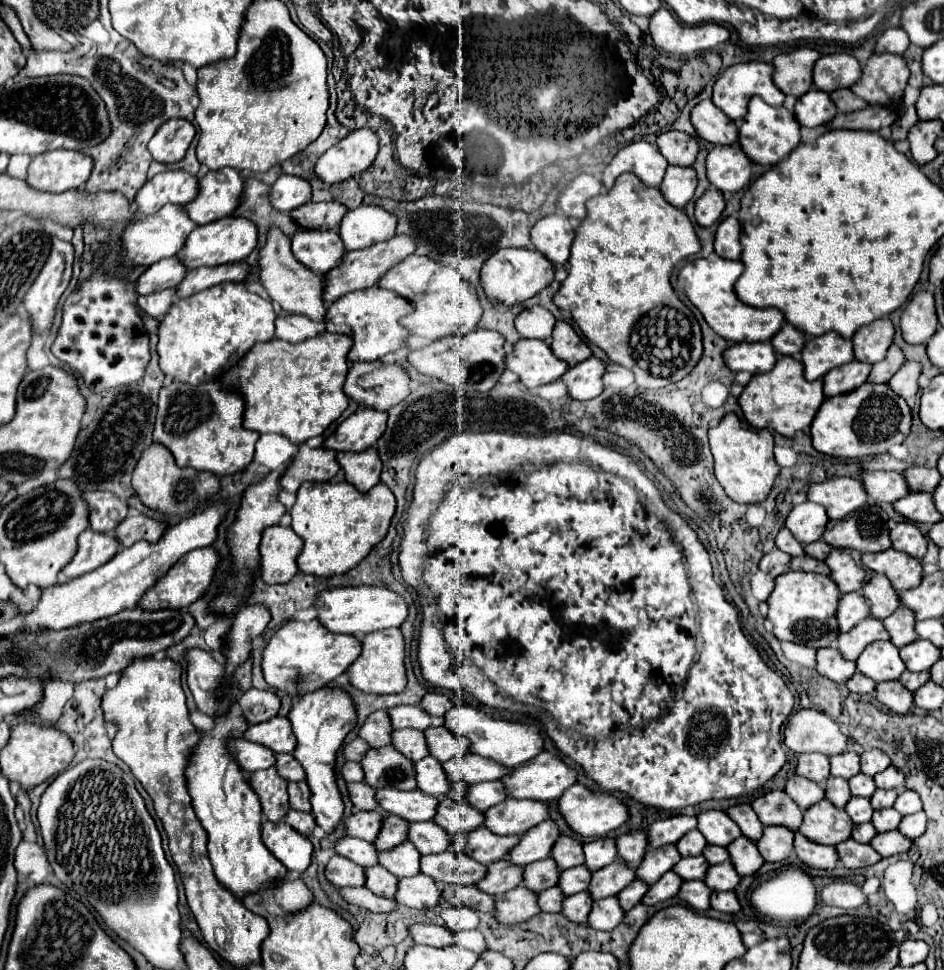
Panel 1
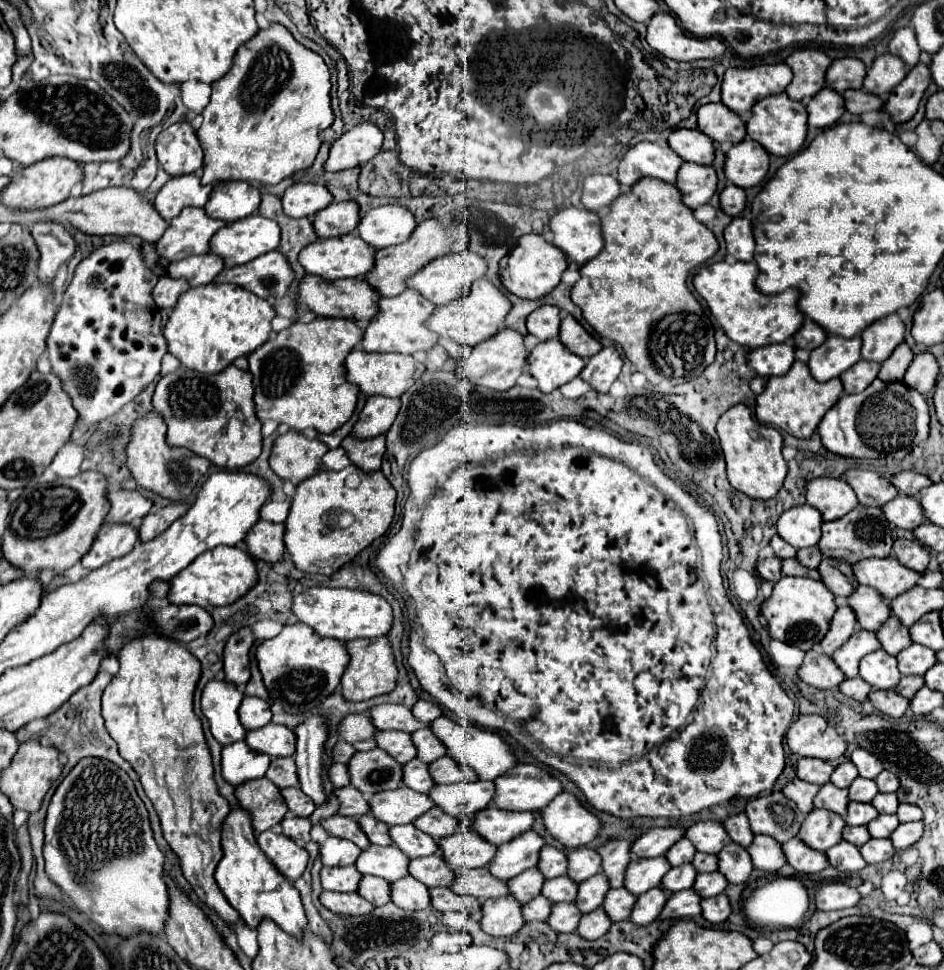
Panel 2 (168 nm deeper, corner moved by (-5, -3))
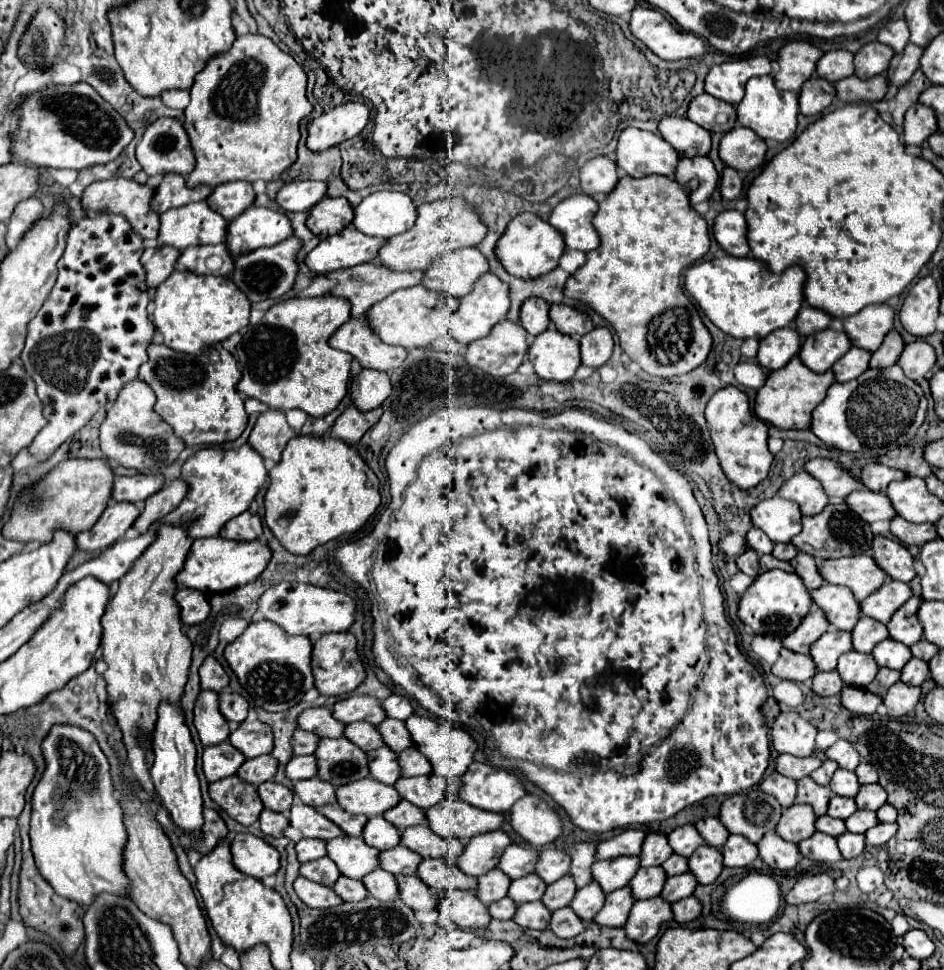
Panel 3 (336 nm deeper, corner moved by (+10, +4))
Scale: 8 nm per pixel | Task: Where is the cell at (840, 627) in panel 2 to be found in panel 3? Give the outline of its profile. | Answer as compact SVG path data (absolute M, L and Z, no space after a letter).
M814 608L810 610L810 614L802 620L800 628L796 628L796 632L792 632L792 636L784 638L784 646L790 648L792 652L800 652L800 654L808 654L810 646L824 634L828 632L830 624L828 618L824 614L824 610Z

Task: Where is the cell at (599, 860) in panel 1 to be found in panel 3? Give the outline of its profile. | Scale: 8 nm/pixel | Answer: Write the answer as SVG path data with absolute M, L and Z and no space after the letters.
M542 850L540 860L536 864L536 874L546 882L552 884L564 874L570 872L570 856L566 850Z

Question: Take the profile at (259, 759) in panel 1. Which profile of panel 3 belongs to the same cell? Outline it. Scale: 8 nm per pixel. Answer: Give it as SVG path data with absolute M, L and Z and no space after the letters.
M224 742L216 746L206 746L202 760L204 760L204 774L208 782L216 782L220 778L228 778L236 774L246 758L230 742Z

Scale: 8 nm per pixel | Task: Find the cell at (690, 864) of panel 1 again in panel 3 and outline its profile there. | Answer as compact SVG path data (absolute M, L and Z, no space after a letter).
M660 866L640 868L636 876L630 880L630 888L636 900L646 900L658 896L666 884L666 872Z

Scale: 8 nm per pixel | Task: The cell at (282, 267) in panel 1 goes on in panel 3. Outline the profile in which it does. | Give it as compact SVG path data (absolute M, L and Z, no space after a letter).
M360 264L356 268L336 270L336 272L328 272L324 276L328 280L336 282L336 286L330 290L330 294L350 300L352 318L360 318L360 316L364 316L368 312L368 308L372 308L376 302L384 300L388 294L392 294L392 292L396 292L400 288L410 288L410 286L420 284L422 272L388 272L384 266L378 266L378 264Z

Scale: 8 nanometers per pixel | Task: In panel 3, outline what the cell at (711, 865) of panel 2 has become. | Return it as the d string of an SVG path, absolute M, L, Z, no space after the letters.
M672 854L672 856L662 864L662 868L666 870L668 876L688 872L688 858L684 858L684 856L680 856L680 854Z

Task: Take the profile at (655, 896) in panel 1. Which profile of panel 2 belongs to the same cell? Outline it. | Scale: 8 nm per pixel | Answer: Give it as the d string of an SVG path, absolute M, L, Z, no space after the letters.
M661 887L645 891L643 895L637 897L635 907L629 915L629 921L635 925L647 925L647 923L655 921L655 917L661 913L665 901L667 901L667 893Z

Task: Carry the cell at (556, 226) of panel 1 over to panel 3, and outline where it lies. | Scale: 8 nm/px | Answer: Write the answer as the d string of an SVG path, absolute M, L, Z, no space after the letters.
M572 194L554 206L548 224L552 224L564 236L568 250L590 252L600 244L598 234L592 226L592 216L596 210L598 204L594 198Z

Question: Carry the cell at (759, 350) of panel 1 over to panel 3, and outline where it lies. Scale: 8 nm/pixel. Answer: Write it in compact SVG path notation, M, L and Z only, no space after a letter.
M786 326L786 328L774 330L772 334L760 340L758 364L766 370L778 370L784 364L788 364L792 356L800 352L800 344L802 344L800 334L794 328Z

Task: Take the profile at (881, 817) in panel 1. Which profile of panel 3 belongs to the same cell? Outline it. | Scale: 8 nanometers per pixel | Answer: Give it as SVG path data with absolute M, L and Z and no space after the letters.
M856 810L850 818L846 818L846 828L848 832L858 832L864 834L868 828L872 828L878 822L876 812L870 810Z

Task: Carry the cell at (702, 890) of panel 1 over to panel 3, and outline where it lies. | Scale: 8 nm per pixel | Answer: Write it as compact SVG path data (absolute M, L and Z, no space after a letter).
M654 896L648 900L634 902L628 922L624 924L624 930L630 940L644 944L658 934L664 922L670 920L672 920L672 904L666 902L662 896Z

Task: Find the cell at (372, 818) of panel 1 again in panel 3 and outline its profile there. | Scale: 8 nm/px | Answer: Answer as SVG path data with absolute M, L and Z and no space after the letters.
M298 802L290 808L290 826L298 828L304 834L304 838L332 840L332 838L338 838L344 834L332 820L328 820L316 808L306 806L302 802Z

